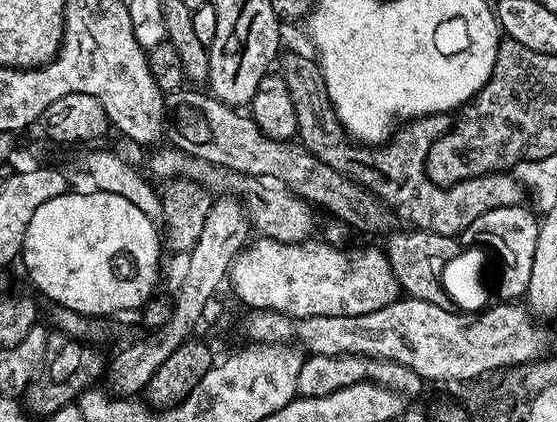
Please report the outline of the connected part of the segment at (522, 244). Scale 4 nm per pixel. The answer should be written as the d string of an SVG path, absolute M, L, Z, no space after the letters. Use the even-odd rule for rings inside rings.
M521 205L519 207L490 209L486 213L482 213L482 217L478 217L478 221L474 221L474 225L470 225L466 228L462 236L465 244L487 245L492 251L493 249L496 250L496 255L500 258L501 265L504 266L504 276L500 279L499 296L499 298L504 301L515 300L527 292L528 282L530 281L530 269L534 269L534 249L535 246L538 245L538 229L540 228L540 224L537 216L533 214L531 210L528 212L526 208L527 206Z

